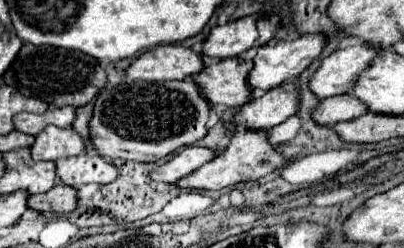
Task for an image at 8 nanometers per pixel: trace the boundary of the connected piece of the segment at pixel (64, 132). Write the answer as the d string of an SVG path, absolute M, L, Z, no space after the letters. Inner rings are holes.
M47 126L31 146L31 154L35 162L79 156L83 152L85 152L85 144L81 134L75 132L73 128L59 128L59 126Z

